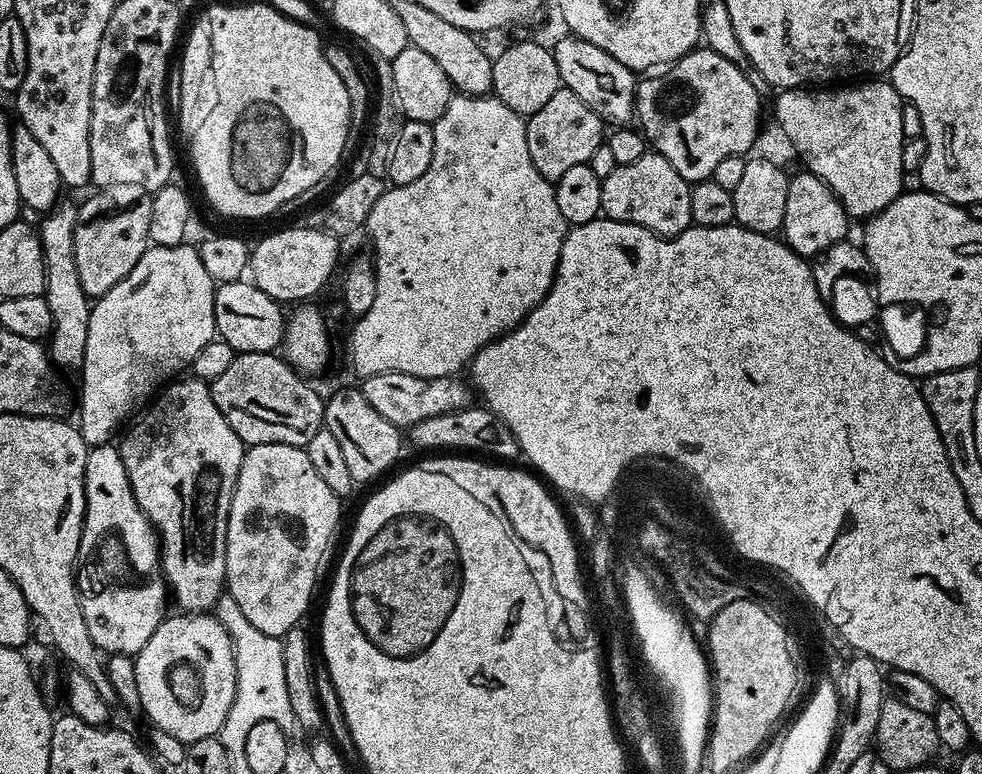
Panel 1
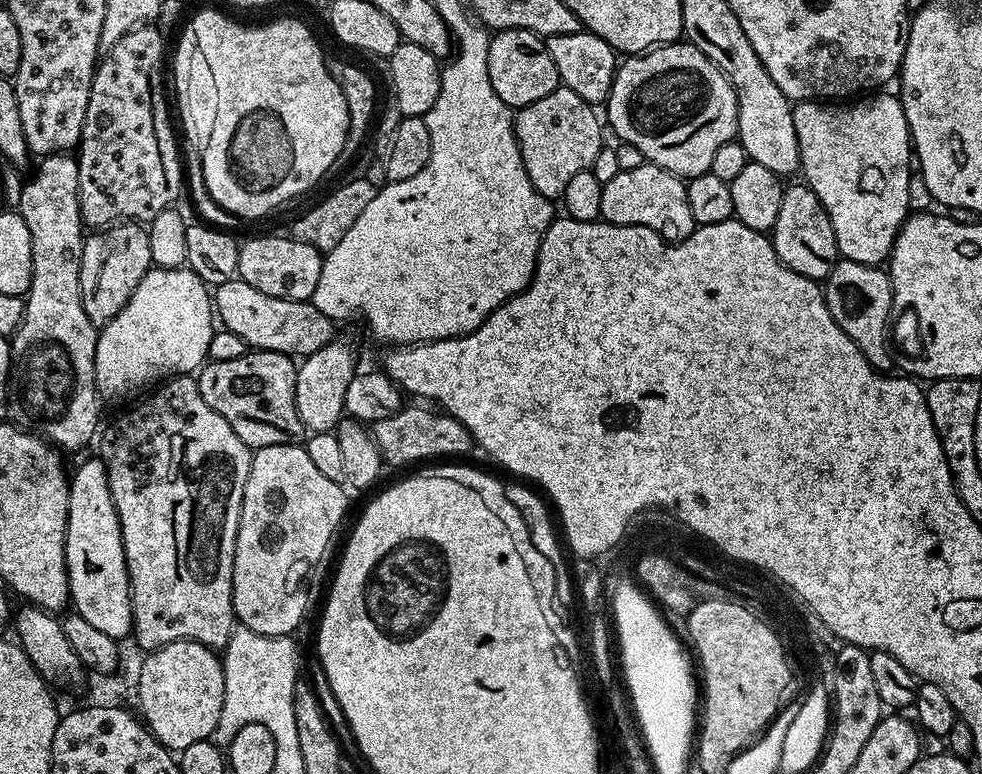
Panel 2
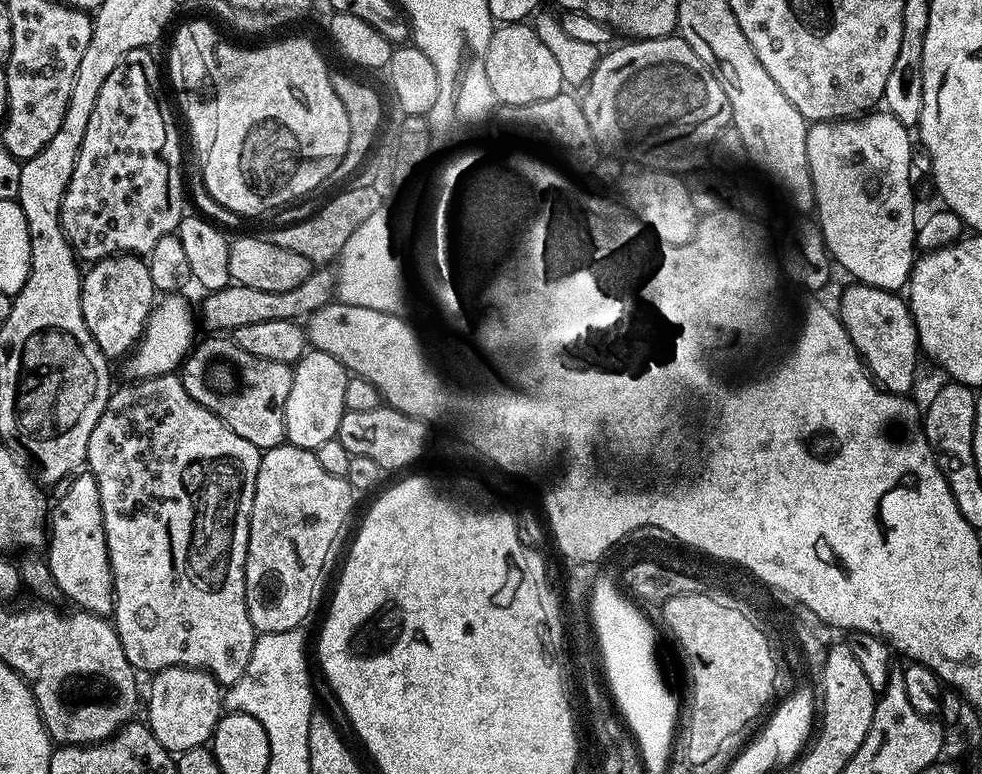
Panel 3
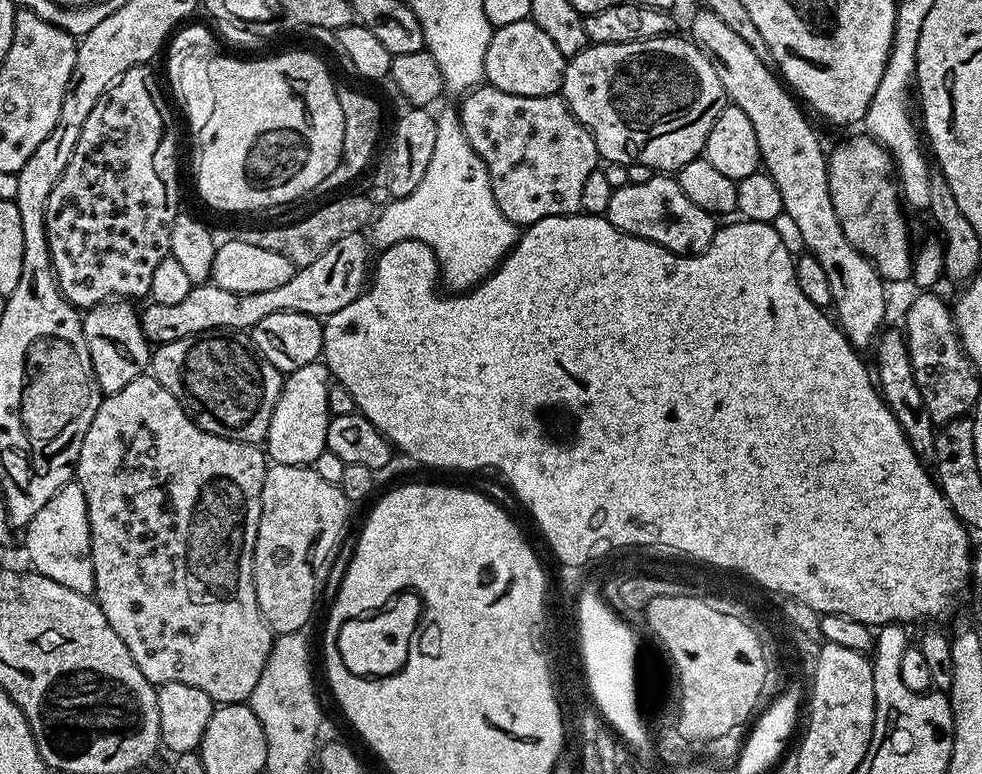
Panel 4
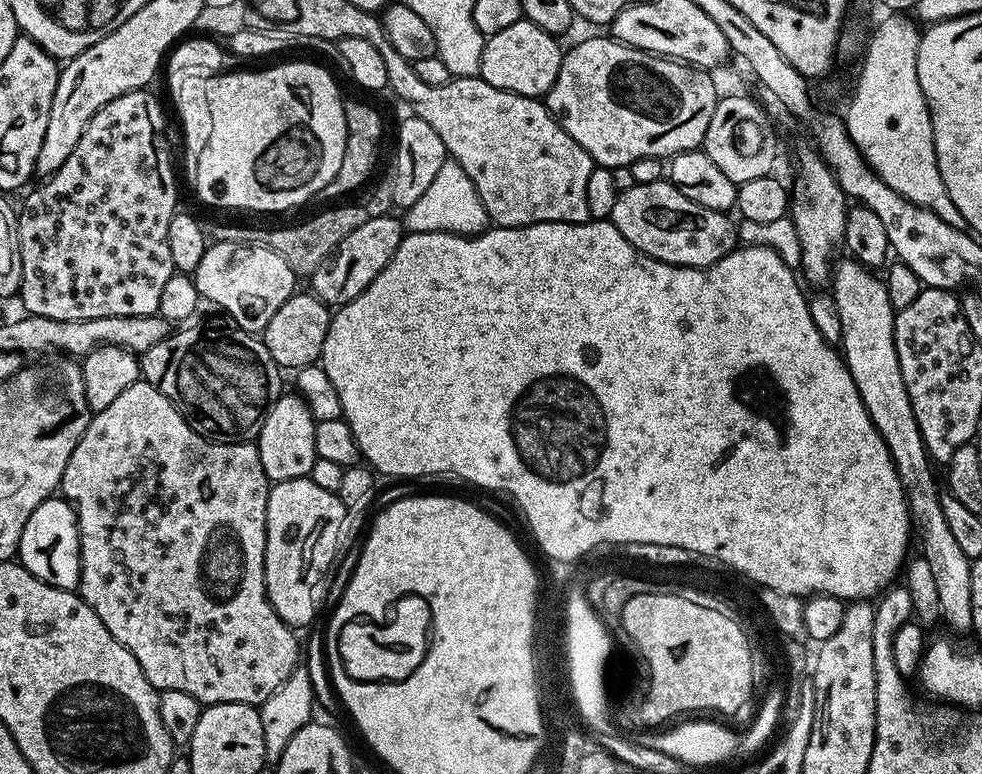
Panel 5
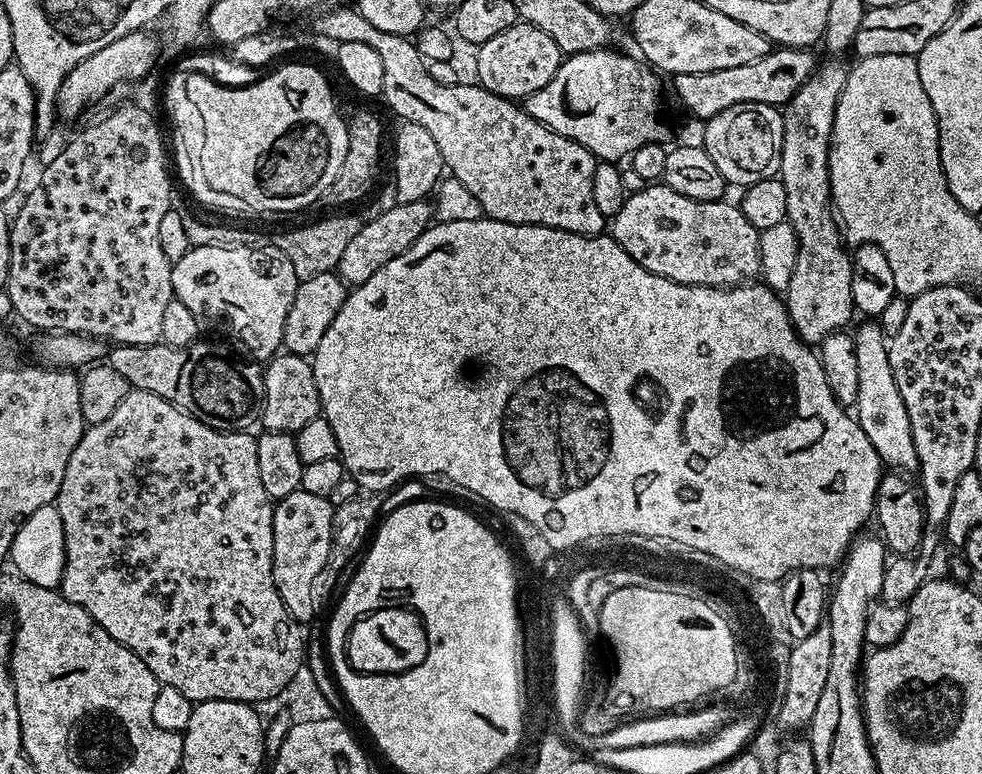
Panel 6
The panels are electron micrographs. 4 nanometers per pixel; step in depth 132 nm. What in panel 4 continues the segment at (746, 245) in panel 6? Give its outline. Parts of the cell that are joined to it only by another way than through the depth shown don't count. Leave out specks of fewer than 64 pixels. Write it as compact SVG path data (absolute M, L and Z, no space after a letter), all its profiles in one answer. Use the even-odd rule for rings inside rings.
M654 174L648 182L615 189L606 215L618 231L654 242L680 256L705 252L718 227L717 217L702 210L702 206L694 206L694 202L682 194L680 185L668 174Z

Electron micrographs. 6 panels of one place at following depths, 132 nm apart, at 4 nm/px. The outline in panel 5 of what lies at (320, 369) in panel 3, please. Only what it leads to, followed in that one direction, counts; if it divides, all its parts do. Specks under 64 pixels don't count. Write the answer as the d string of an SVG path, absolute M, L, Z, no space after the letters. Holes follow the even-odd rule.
M282 394L272 403L258 437L262 470L272 482L311 477L312 467L318 459L314 450L314 430L317 421L312 416L308 403L299 394L291 395Z

